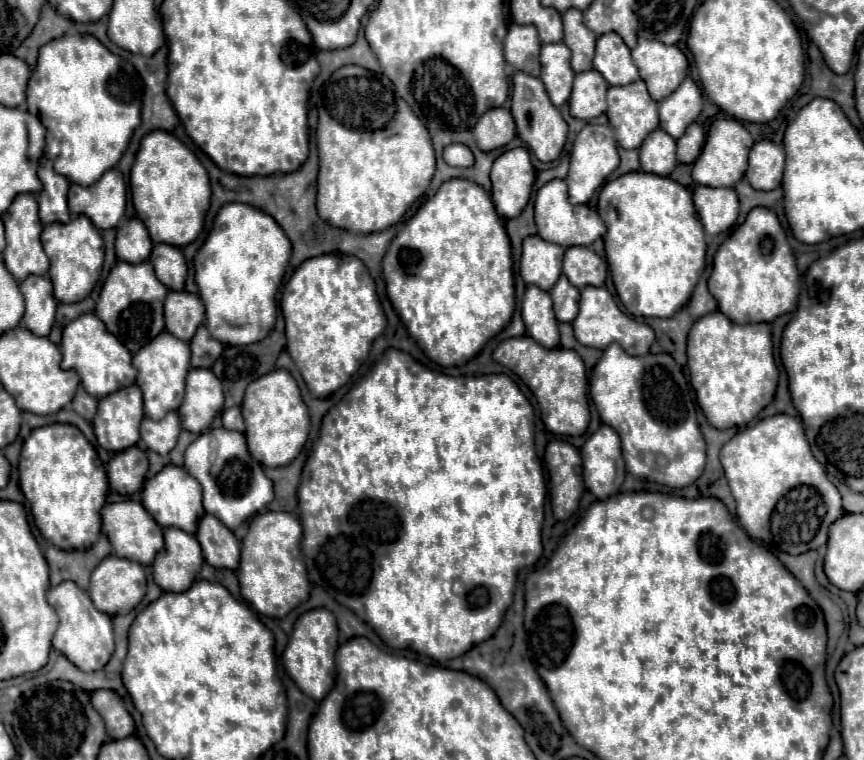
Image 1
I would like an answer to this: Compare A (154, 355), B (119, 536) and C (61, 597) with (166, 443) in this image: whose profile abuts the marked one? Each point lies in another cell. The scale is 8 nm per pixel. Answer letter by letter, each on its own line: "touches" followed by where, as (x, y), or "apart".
A: touches (162, 417)
B: apart
C: apart

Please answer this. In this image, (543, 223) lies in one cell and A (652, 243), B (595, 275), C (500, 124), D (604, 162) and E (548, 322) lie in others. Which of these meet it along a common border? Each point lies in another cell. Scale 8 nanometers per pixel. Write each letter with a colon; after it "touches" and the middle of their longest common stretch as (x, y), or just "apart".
A: touches (603, 221)
B: touches (578, 245)
C: apart
D: touches (569, 198)
E: apart

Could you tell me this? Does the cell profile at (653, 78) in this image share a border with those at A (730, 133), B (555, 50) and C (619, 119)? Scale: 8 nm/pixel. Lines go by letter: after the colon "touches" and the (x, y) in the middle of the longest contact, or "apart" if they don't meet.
A: apart
B: apart
C: touches (648, 91)

